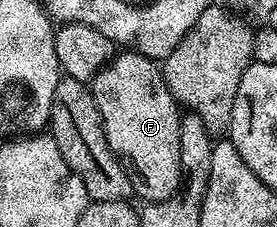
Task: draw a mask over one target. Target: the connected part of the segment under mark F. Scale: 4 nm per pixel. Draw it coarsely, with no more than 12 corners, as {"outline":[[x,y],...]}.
{"outline":[[124,50],[91,80],[112,153],[147,203],[179,187],[181,108]]}

